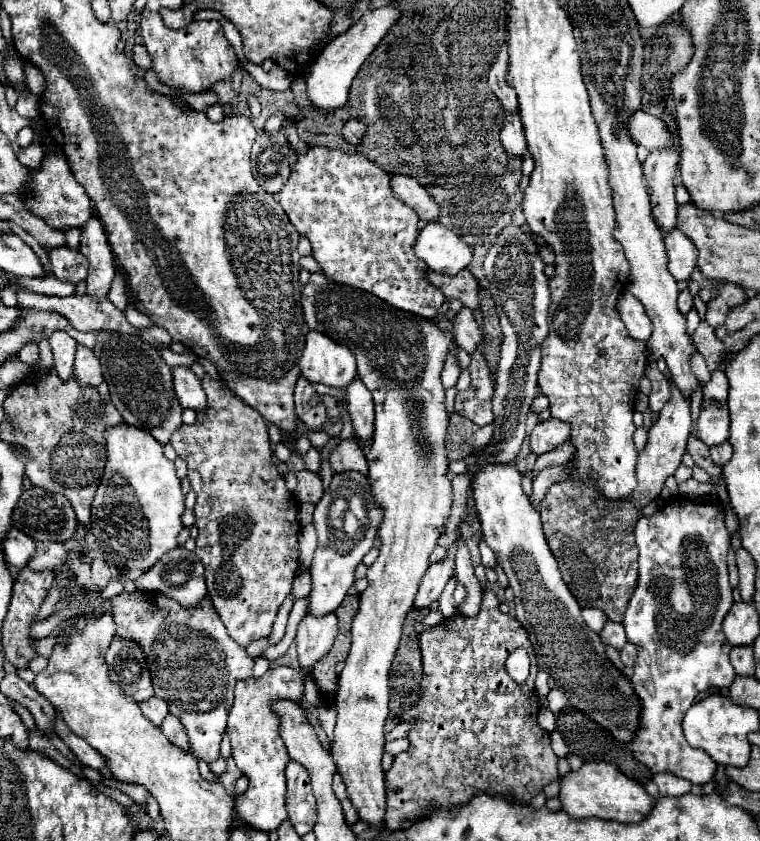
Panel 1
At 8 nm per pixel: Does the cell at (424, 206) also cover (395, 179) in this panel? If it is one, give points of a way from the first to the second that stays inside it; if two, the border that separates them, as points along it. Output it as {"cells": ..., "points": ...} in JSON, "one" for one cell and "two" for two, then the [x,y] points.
{"cells":"one","points":[[408,195]]}

